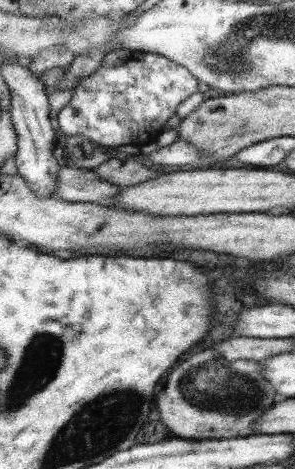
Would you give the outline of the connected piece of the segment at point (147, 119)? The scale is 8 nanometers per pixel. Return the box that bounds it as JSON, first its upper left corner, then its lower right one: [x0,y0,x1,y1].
[58,48,198,149]

